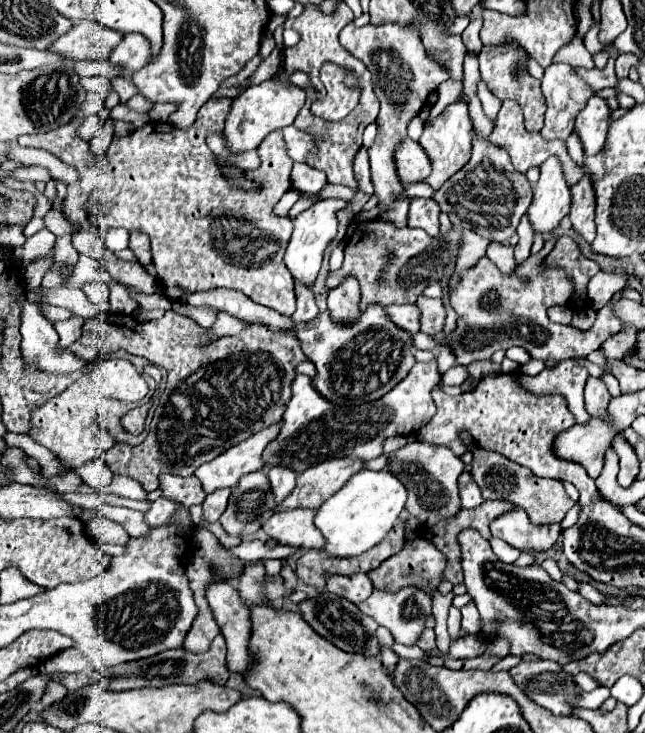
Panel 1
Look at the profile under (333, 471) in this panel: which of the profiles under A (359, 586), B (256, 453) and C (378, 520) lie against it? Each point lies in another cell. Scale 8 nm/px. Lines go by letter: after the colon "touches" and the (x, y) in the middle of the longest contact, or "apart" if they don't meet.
A: apart
B: apart
C: touches (339, 489)

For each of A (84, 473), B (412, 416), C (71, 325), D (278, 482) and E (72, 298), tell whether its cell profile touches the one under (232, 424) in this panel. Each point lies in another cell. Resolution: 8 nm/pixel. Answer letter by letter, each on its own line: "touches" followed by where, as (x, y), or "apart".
A: touches (107, 465)
B: touches (287, 404)
C: touches (79, 337)
D: apart
E: touches (94, 316)

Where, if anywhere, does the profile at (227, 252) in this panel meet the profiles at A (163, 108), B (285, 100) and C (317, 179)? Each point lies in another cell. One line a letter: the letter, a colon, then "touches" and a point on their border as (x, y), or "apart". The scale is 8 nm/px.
A: touches (158, 121)
B: touches (226, 116)
C: touches (290, 174)

